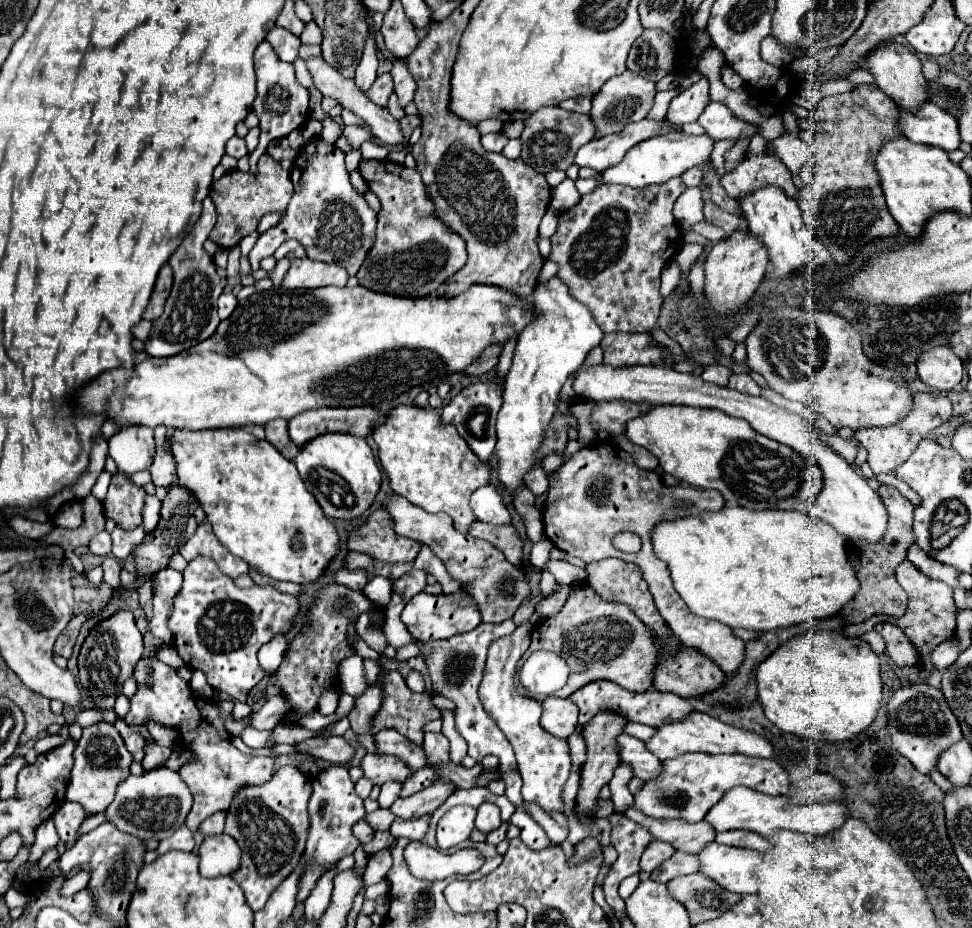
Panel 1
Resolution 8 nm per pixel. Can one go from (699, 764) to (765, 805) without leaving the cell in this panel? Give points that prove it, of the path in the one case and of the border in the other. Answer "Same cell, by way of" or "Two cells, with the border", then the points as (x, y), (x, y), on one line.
Two cells, with the border (705, 819), (709, 810), (720, 803), (728, 791), (732, 791), (736, 787), (747, 787), (763, 794), (787, 797)

